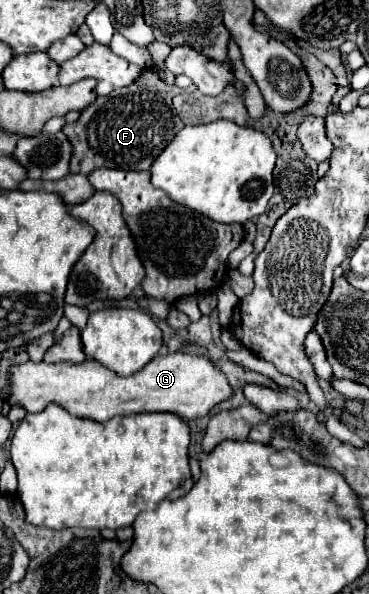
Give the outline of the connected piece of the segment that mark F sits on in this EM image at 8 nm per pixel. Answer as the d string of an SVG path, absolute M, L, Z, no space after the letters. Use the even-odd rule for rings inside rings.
M144 69L142 77L134 85L130 85L126 93L98 97L90 107L80 113L78 121L66 123L62 129L74 147L70 171L90 175L94 169L100 167L132 171L150 169L154 159L184 127L172 107L172 97L176 95L174 89L176 93L180 93L178 87L170 87L162 79L158 79L152 69Z

